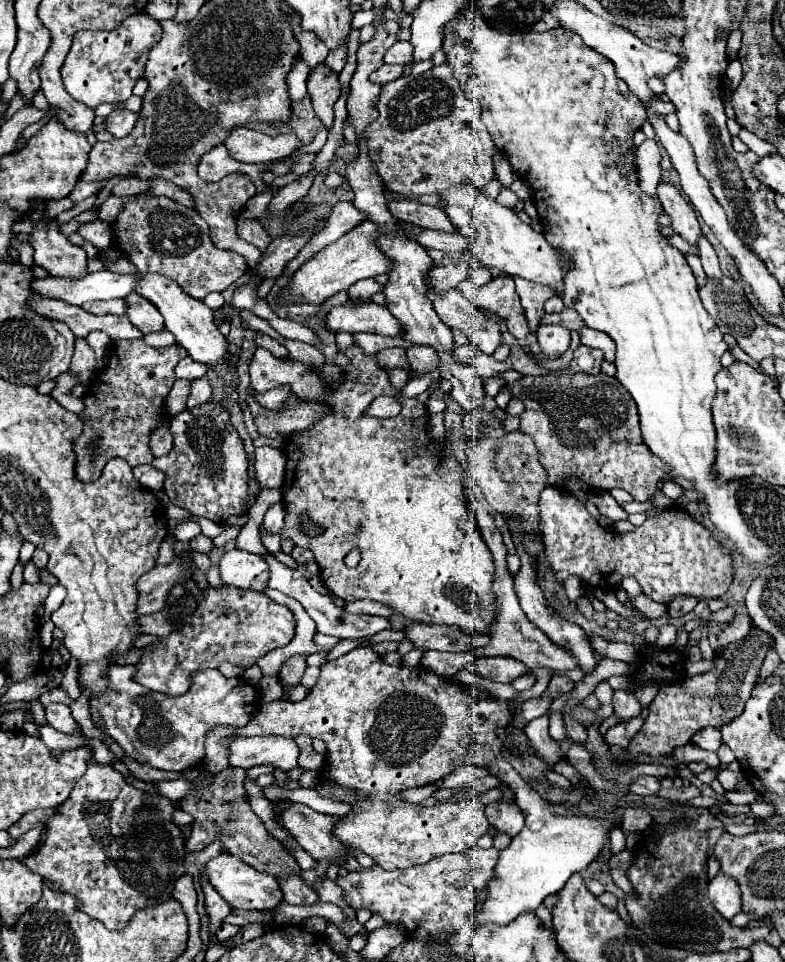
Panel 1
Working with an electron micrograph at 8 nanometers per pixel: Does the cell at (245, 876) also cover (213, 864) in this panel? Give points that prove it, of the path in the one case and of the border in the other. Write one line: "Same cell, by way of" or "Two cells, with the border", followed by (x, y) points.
Same cell, by way of (242, 877)

